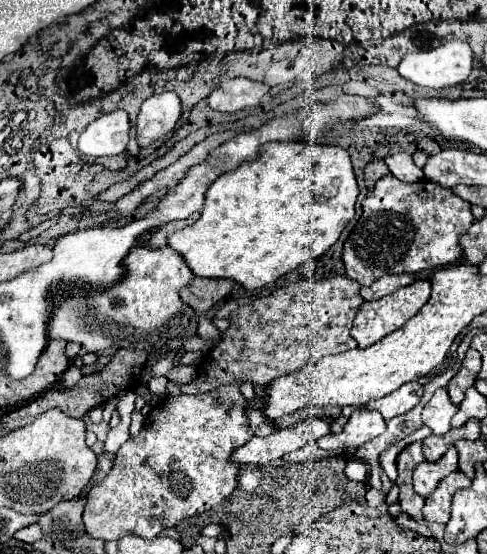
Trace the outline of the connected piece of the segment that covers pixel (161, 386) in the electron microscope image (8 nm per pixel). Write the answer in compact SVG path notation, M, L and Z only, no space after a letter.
M152 377L152 379L148 381L148 387L150 387L150 391L152 391L154 395L164 397L164 395L166 395L166 383L168 383L166 377Z

